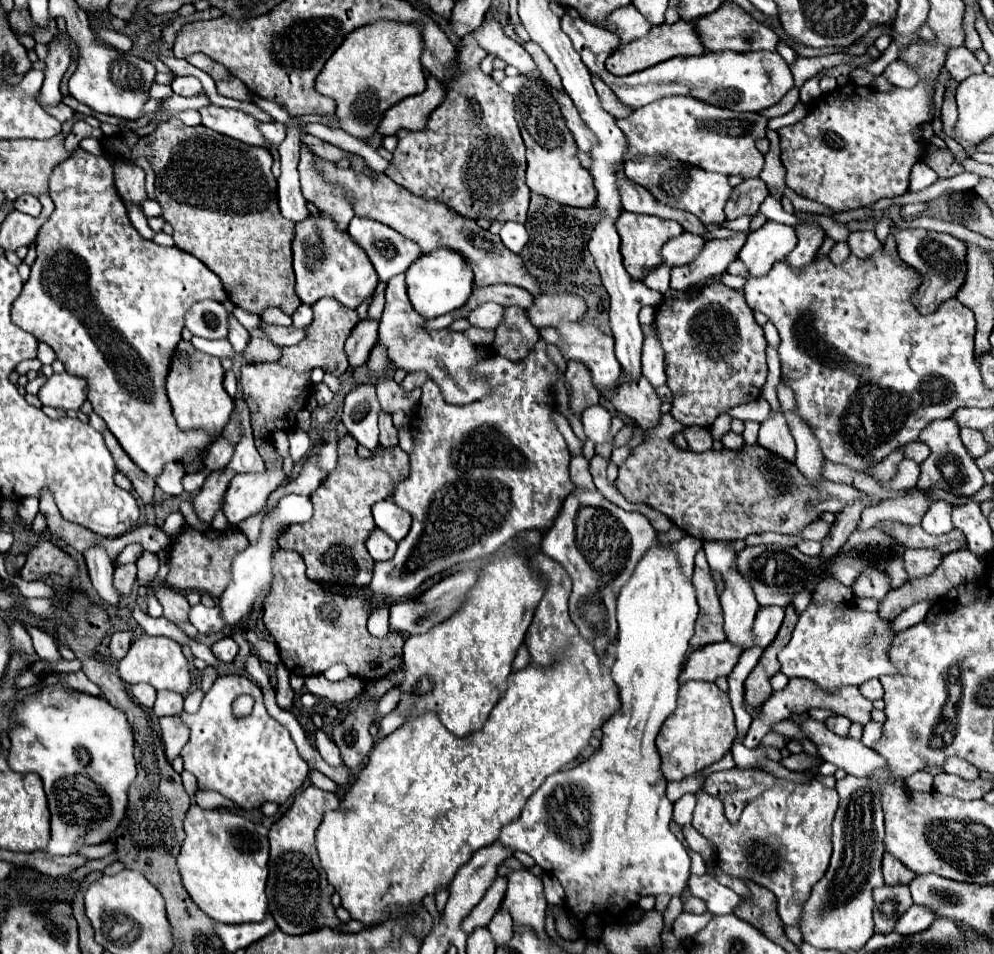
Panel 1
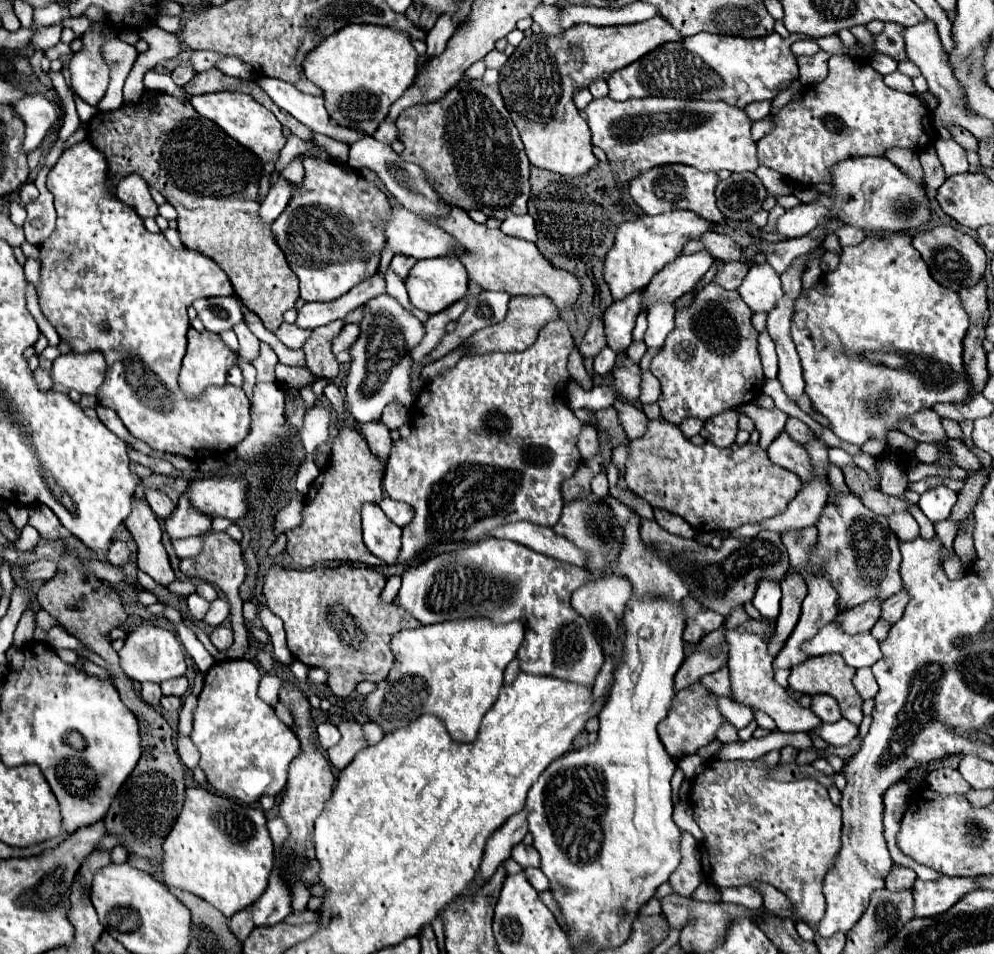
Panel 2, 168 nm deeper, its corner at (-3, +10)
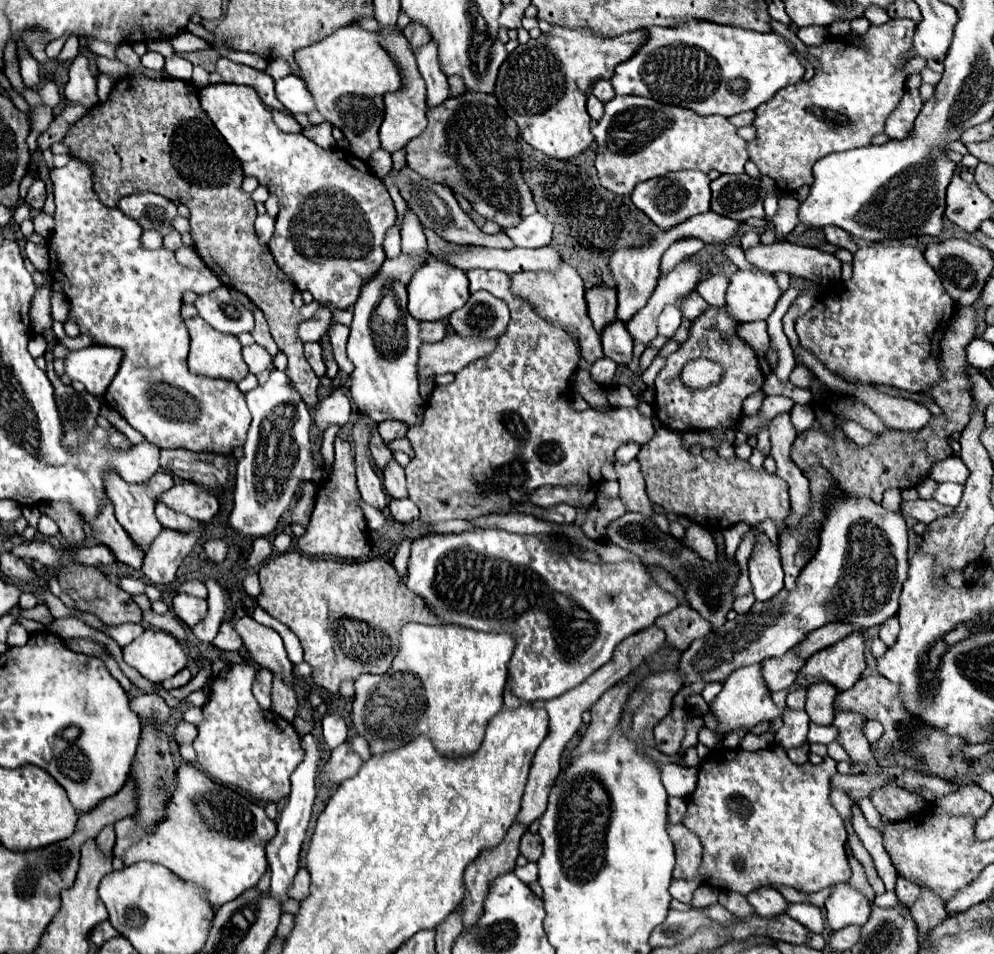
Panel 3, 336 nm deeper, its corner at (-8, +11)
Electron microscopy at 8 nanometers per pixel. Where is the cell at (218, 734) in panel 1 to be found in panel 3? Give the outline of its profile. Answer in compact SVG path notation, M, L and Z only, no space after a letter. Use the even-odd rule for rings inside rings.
M249 662L231 664L221 674L217 674L211 682L211 694L207 704L203 706L203 722L197 726L199 736L193 742L193 748L197 752L197 760L201 770L215 782L221 784L233 784L237 788L243 788L253 798L263 802L279 802L281 798L287 798L291 792L291 774L295 768L303 762L305 750L301 748L301 736L291 726L291 722L277 716L273 710L263 710L259 702L253 696L253 682L255 682L257 668Z

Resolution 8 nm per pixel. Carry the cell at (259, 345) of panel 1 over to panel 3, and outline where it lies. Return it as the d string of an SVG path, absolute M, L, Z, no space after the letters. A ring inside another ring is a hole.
M317 310L317 314L313 318L309 318L309 320L305 320L305 322L299 324L297 334L299 334L299 338L303 342L319 342L319 338L323 336L323 332L329 328L331 320L333 318L329 316L329 312Z

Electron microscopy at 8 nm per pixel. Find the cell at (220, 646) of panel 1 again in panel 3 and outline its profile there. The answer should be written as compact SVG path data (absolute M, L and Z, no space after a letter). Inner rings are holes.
M225 620L219 628L219 634L213 640L213 646L219 650L239 650L243 646L243 640L241 640L239 632L233 628L233 624L229 620Z

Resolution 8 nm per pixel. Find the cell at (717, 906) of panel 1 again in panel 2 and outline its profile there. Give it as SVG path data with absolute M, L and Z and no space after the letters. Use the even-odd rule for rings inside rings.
M728 887L728 889L720 889L722 893L722 901L724 903L734 903L734 905L742 905L746 909L758 911L762 907L762 895L758 891L754 891L752 887Z

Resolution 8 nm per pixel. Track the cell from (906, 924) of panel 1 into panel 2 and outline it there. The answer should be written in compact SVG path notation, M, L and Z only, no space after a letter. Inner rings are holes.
M940 877L934 881L920 881L914 883L914 909L916 917L934 917L948 911L960 897L978 889L978 877Z

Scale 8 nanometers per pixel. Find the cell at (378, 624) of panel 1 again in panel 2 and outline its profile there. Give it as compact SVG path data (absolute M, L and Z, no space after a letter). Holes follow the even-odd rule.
M392 575L392 577L388 577L388 583L386 583L386 589L384 589L384 603L392 603L394 599L396 599L396 595L398 595L398 589L400 589L400 575Z

